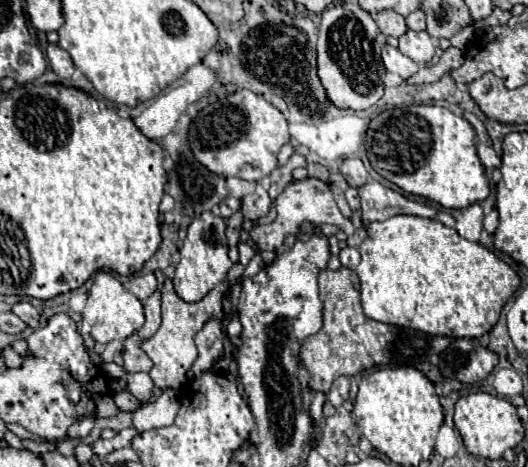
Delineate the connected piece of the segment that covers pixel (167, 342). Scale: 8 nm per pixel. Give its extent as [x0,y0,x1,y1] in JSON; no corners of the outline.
[140,279,224,389]

